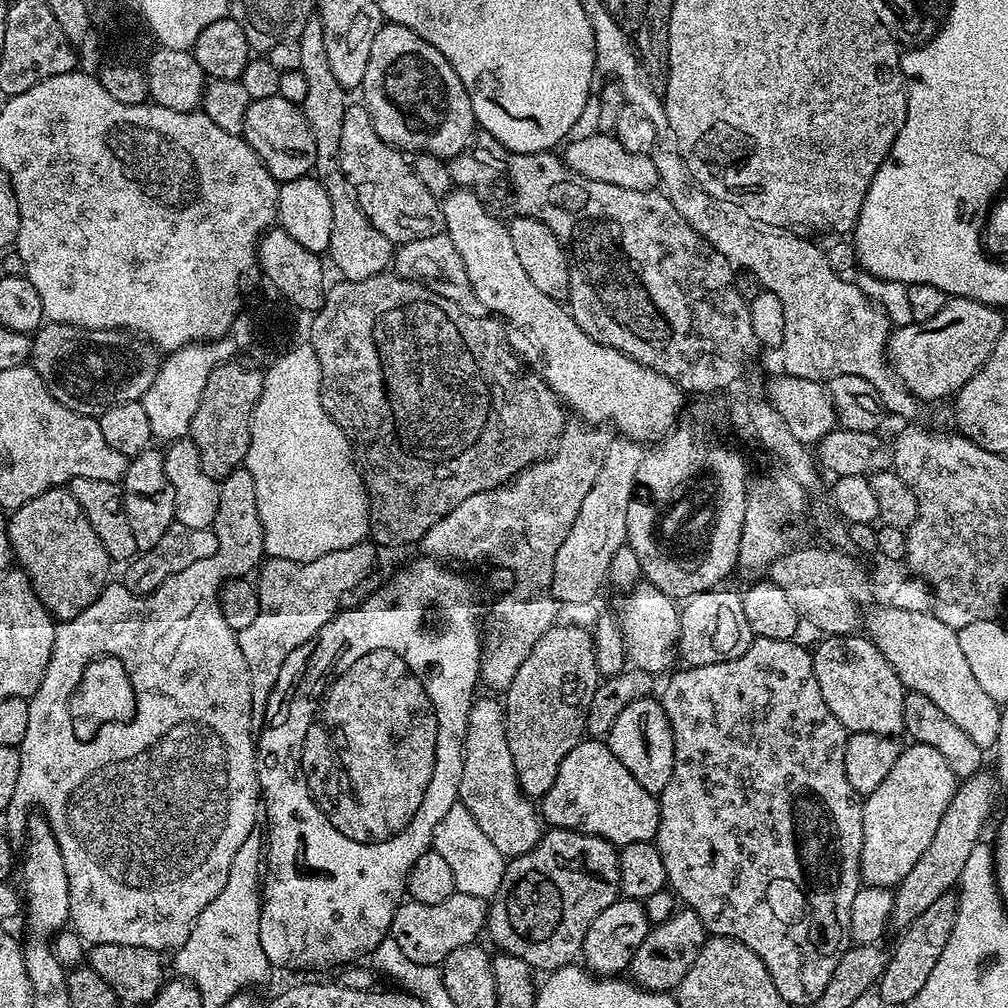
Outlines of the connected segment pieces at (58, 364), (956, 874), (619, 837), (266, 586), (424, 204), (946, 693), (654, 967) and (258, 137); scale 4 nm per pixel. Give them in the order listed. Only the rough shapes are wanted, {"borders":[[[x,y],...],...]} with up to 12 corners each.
{"borders":[[[45,322],[30,366],[66,410],[142,400],[147,340]],[[965,777],[926,850],[893,891],[903,930],[958,883],[994,802]],[[600,738],[581,740],[538,808],[617,846],[655,841],[659,799]],[[361,542],[258,569],[260,613],[236,634],[253,725],[282,662],[315,640],[376,564]],[[363,103],[342,114],[340,169],[396,246],[445,231],[441,201]],[[867,609],[863,631],[908,692],[978,747],[1001,705],[931,611]],[[687,906],[653,923],[631,983],[671,993],[694,966],[704,923]],[[249,103],[242,135],[277,182],[315,169],[303,107]]]}

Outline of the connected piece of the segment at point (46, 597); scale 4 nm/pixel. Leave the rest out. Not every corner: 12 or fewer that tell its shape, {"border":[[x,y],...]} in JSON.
{"border":[[67,487],[7,517],[8,545],[44,609],[82,614],[108,551]]}

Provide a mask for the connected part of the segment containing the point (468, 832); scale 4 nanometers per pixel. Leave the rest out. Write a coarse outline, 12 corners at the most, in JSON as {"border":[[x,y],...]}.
{"border":[[458,802],[432,848],[446,858],[456,892],[487,901],[506,857]]}

